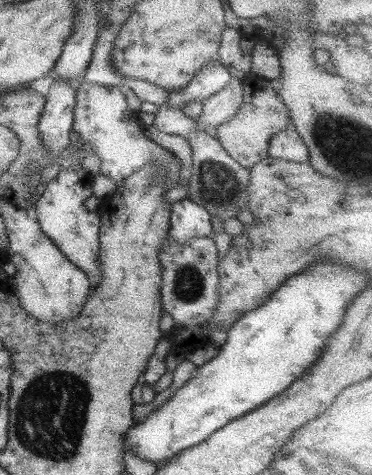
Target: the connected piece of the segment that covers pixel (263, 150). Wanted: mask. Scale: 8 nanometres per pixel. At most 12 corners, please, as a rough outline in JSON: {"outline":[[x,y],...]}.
{"outline":[[258,82],[215,136],[250,169],[284,130],[287,108]]}

